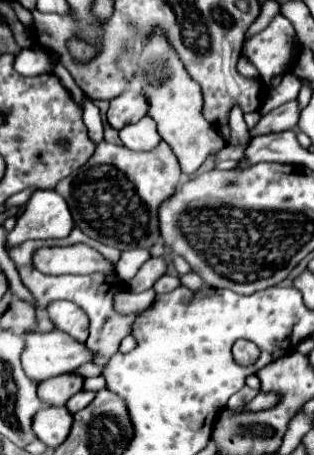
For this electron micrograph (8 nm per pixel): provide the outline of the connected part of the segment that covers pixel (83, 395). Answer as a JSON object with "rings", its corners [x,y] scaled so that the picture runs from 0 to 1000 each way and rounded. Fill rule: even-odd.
{"rings":[[[258,857],[252,866],[239,866],[207,892],[226,901],[226,905],[252,905],[258,897],[271,897],[296,875],[303,875],[309,862],[290,862],[290,857]]]}

